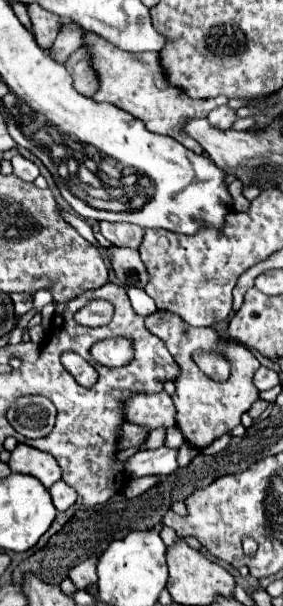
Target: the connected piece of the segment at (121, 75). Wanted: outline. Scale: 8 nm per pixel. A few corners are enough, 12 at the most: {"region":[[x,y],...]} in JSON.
{"region":[[82,31],[100,85],[148,131],[202,147],[180,127],[226,105],[166,81],[158,53],[128,53]]}

